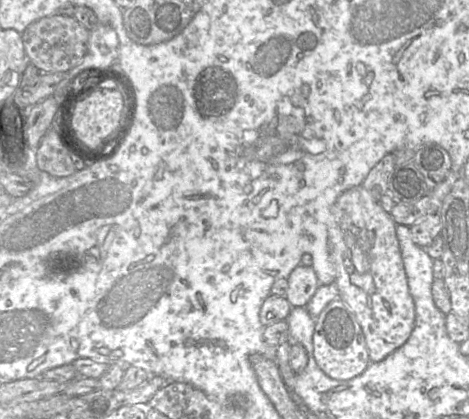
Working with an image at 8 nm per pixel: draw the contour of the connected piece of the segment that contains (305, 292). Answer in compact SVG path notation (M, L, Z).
M298 265L288 276L285 298L292 307L305 307L320 286L312 266Z

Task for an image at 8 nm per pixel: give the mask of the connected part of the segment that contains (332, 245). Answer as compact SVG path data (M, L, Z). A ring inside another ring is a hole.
M360 184L344 190L328 219L328 243L336 270L339 298L355 313L371 363L384 360L409 339L415 325L415 305L408 288L396 223Z

